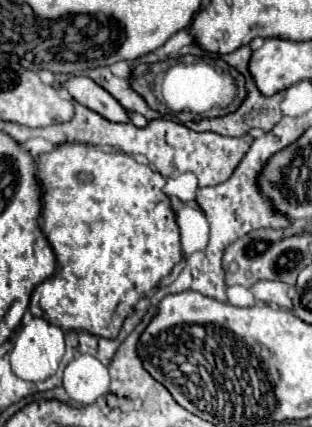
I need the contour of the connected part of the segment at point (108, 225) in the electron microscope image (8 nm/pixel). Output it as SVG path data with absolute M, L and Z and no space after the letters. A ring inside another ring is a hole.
M62 144L54 152L38 156L36 166L44 190L44 234L56 252L58 268L34 288L30 312L62 330L82 330L102 338L116 338L136 302L154 290L172 272L174 264L182 260L176 212L162 190L166 178L128 154L104 152L102 148L84 144ZM132 290L134 298L128 298Z

